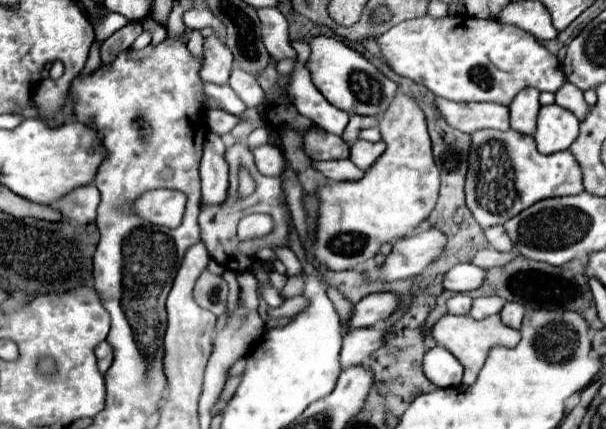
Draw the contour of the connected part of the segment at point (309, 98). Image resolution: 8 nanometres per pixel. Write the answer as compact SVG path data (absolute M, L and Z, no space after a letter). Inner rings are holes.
M296 65L296 69L292 71L292 81L290 81L290 97L294 99L296 109L312 119L318 127L322 127L324 131L342 135L346 125L348 125L348 113L344 113L338 107L332 107L324 95L312 85L310 73L304 65Z

